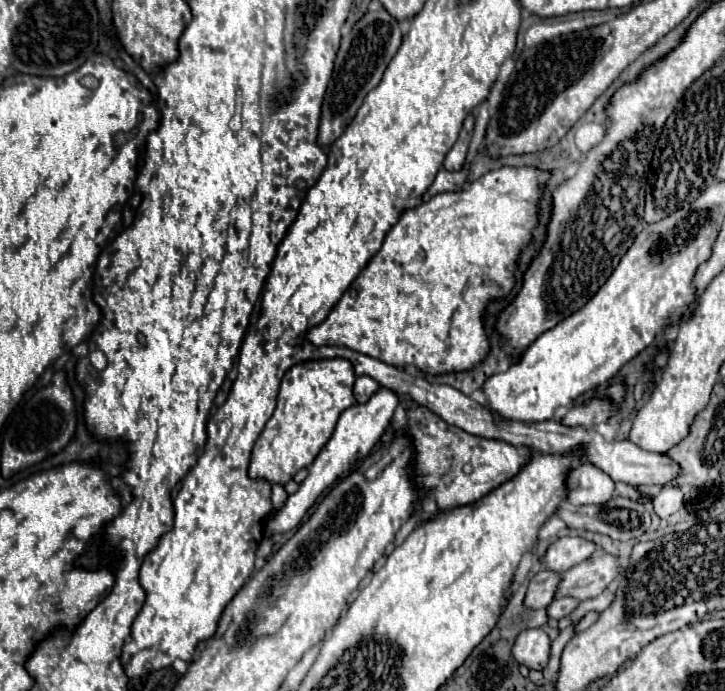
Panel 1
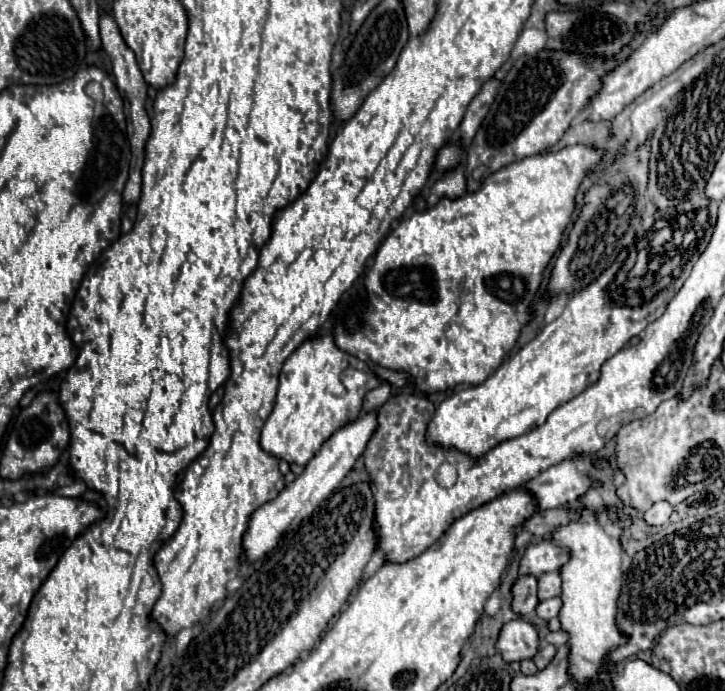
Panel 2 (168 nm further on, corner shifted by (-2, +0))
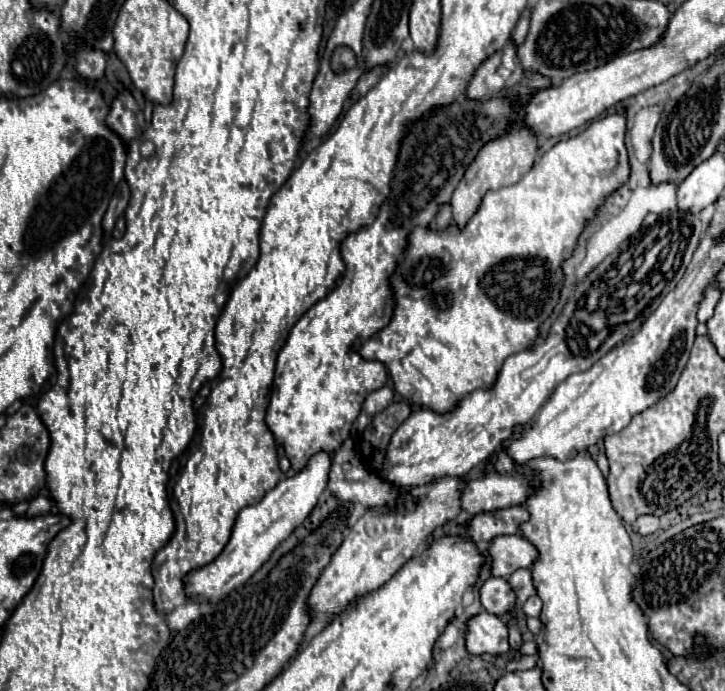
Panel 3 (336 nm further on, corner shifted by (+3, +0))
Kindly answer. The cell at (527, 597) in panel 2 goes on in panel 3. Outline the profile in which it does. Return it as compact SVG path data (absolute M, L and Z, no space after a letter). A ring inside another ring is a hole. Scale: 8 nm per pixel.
M489 577L479 589L479 601L485 611L501 617L513 607L513 591L505 579Z

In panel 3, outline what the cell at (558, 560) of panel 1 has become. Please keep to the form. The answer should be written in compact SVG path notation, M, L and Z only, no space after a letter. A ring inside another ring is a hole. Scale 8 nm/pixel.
M499 535L487 547L493 577L509 577L519 567L531 567L537 549L521 535Z

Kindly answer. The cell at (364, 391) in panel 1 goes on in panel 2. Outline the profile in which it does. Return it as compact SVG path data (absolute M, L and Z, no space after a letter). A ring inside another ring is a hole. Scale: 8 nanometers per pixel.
M382 383L380 387L376 387L376 389L372 389L372 391L368 391L366 393L366 397L364 397L364 409L366 411L372 411L372 409L378 409L380 405L384 405L388 399L390 399L390 385L388 383Z

